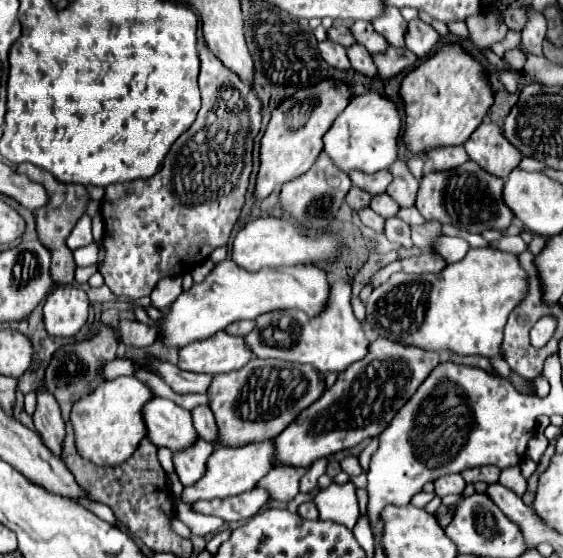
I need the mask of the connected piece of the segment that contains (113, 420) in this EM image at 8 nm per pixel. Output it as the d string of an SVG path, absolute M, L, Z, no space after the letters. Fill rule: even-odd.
M120 376L114 380L102 382L90 396L84 396L72 408L72 426L76 434L76 448L96 466L118 466L132 456L140 440L146 436L146 424L142 418L142 408L148 400L154 398L154 392L148 384L138 378Z

